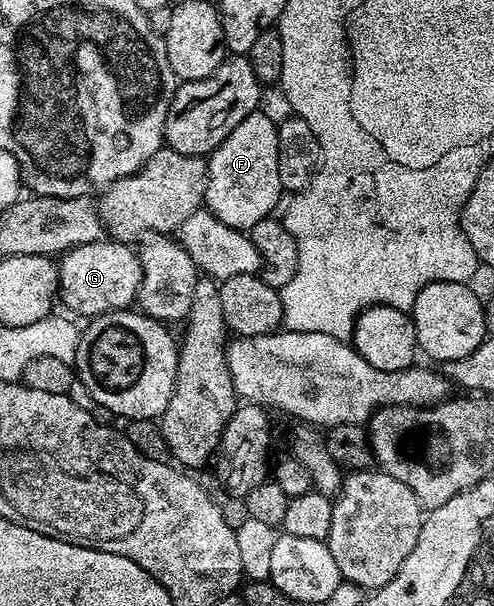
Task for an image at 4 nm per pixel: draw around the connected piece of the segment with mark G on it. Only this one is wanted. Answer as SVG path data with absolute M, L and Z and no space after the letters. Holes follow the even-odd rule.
M104 238L70 248L58 257L59 291L58 299L76 317L94 318L106 312L127 310L136 303L141 282L139 253L132 245L121 244L114 238ZM79 315L79 316L78 316Z

